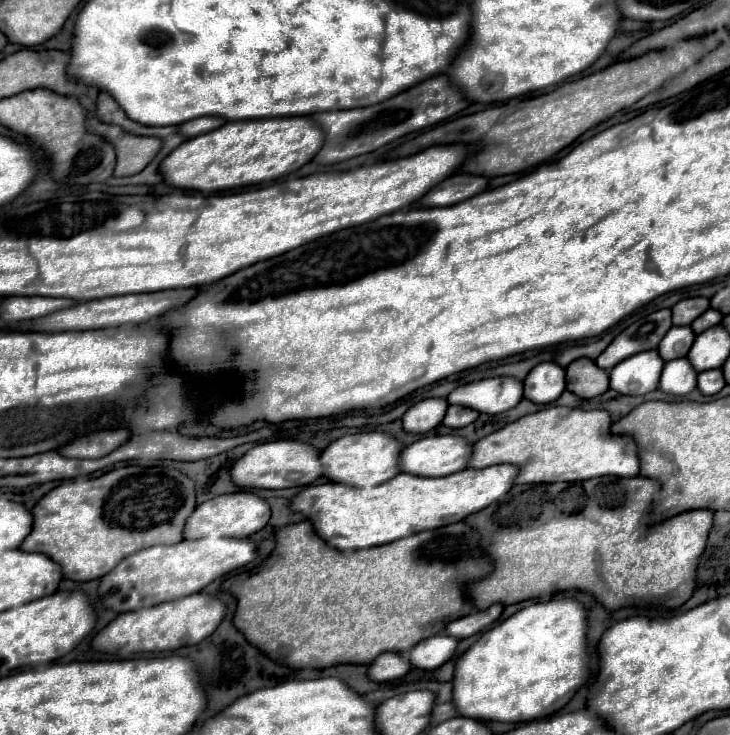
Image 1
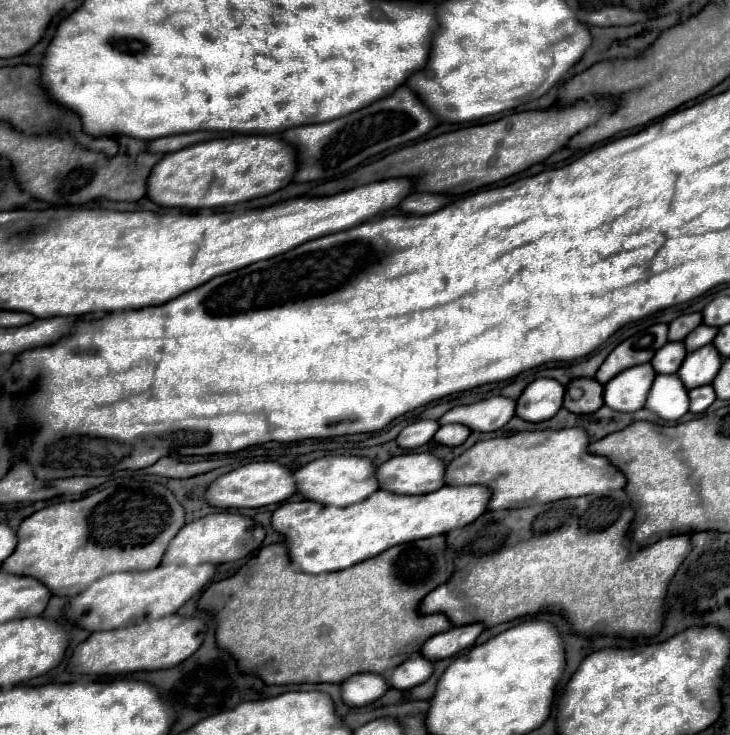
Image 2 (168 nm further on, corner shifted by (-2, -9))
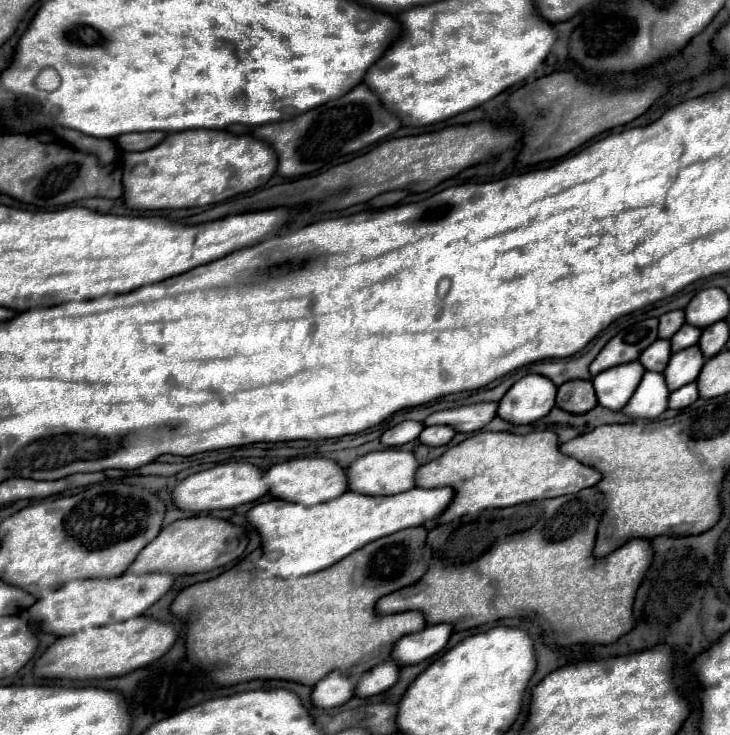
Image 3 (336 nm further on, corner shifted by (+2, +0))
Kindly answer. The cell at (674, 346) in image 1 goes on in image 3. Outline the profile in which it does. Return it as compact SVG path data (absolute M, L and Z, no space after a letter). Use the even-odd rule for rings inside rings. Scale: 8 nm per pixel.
M657 339L655 343L651 343L651 347L647 347L647 351L643 351L639 361L643 363L643 367L647 371L659 371L661 373L661 371L665 371L669 357L671 357L671 341Z

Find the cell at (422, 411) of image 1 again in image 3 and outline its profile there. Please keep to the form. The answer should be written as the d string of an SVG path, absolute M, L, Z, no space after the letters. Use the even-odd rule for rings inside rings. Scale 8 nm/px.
M403 421L391 429L387 429L383 435L381 435L381 443L387 445L387 447L397 447L397 445L405 445L413 439L419 437L419 433L423 431L423 423L421 421Z

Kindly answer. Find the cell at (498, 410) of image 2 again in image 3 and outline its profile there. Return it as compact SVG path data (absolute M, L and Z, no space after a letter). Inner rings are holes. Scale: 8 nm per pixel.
M483 401L483 403L473 403L473 405L431 413L425 419L425 425L451 425L455 427L455 431L473 433L483 429L495 415L497 415L497 403Z

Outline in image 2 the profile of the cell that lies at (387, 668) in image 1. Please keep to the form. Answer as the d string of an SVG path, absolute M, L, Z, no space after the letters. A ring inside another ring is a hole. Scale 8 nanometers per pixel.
M355 674L349 680L341 682L341 700L351 706L367 706L381 698L389 690L387 682L377 674Z

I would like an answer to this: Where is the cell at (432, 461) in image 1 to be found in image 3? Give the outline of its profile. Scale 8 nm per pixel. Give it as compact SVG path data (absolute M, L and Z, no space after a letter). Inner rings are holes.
M383 449L373 451L359 457L347 471L351 471L351 489L363 495L395 495L415 487L415 473L419 469L419 461L411 451L403 449Z

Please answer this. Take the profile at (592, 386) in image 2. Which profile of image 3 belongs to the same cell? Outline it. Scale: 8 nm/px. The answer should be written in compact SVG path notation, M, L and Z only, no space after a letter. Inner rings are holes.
M575 379L567 385L569 387L563 387L563 391L567 389L567 393L559 393L557 397L557 407L561 407L563 411L587 413L597 405L597 397L595 397L595 389L591 381Z

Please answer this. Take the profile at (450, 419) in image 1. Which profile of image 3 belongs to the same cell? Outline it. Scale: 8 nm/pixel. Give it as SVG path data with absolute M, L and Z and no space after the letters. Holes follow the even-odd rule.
M431 425L421 431L419 439L425 445L437 447L437 445L447 445L453 439L453 435L455 435L455 429L449 425Z

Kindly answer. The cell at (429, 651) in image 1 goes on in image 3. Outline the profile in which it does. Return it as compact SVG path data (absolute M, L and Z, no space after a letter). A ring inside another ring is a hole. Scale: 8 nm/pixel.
M389 659L361 675L361 679L357 681L357 687L355 687L355 695L357 697L379 695L379 693L387 691L389 687L393 687L397 681L399 681L399 665Z

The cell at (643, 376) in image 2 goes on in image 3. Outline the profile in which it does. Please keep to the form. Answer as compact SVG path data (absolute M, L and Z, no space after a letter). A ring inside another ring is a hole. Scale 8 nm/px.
M635 361L635 363L623 363L619 367L611 367L599 373L597 377L593 377L599 405L611 411L621 411L635 393L643 373L645 367L639 361Z

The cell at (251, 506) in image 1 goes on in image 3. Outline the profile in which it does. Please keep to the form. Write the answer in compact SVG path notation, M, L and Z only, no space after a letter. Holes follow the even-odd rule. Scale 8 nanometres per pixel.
M197 515L189 519L179 519L167 525L135 559L135 563L127 571L143 573L143 571L175 571L175 575L199 573L221 567L229 561L235 561L243 555L249 543L249 535L243 527L233 525L225 519L217 519L211 515Z

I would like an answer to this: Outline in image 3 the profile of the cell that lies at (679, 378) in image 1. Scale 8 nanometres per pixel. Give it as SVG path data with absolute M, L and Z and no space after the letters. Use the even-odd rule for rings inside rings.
M645 371L631 403L623 407L623 413L635 419L655 419L669 407L669 387L663 379L663 373Z

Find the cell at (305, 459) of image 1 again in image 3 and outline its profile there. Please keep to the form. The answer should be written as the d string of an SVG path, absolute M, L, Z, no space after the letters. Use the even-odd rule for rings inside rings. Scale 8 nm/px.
M221 463L211 469L189 475L173 489L173 503L179 509L187 511L213 511L213 509L231 509L243 503L251 503L269 493L269 483L263 477L263 471L251 463Z

